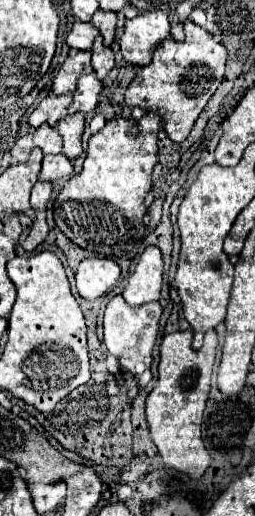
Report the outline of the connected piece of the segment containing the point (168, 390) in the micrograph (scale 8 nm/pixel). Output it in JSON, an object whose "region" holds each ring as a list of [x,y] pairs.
{"region":[[[210,329],[204,335],[204,345],[200,351],[194,351],[190,343],[192,331],[176,331],[162,339],[158,365],[160,375],[156,387],[146,399],[146,421],[150,427],[150,437],[158,447],[164,465],[176,471],[184,471],[192,479],[200,479],[210,465],[210,453],[202,443],[200,423],[210,391],[210,377],[218,341],[214,329]]]}

